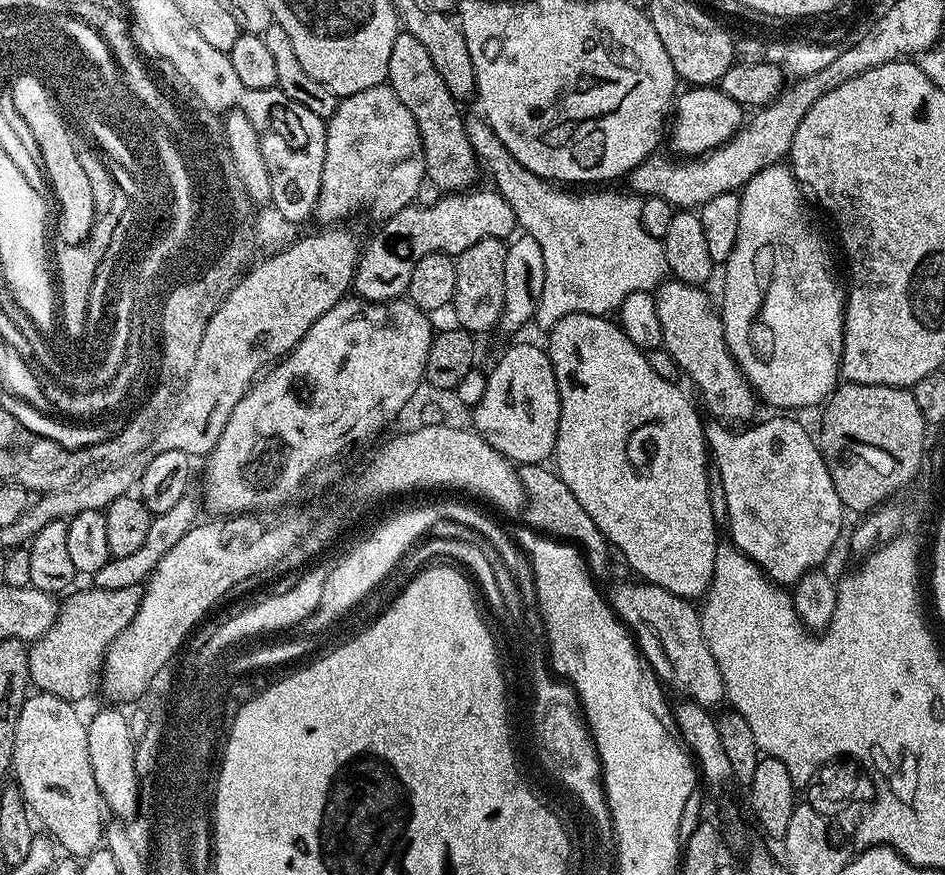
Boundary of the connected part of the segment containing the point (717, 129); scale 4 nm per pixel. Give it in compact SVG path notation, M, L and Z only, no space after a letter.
M718 86L685 87L674 100L674 115L670 120L671 151L677 157L691 158L705 156L710 150L720 148L744 125L744 112L745 105L734 102L734 98L730 98Z

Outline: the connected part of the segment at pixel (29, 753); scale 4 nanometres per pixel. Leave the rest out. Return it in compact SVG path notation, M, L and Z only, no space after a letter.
M37 691L29 695L19 715L18 730L15 731L14 754L11 775L16 776L15 787L20 789L29 813L44 823L43 829L61 849L65 848L72 858L87 858L101 847L106 831L106 805L94 782L94 766L90 766L88 725L85 717L76 713L77 705L54 694Z

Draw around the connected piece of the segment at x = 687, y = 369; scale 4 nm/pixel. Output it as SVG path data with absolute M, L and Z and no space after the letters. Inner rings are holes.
M675 278L665 279L663 285L655 289L655 300L660 309L658 321L662 324L663 351L668 351L673 362L692 379L693 386L700 391L708 407L709 417L723 422L751 421L758 397L730 354L717 305L712 305L711 298L704 291L703 287Z

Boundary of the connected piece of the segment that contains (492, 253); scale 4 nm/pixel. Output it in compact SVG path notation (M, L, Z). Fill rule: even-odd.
M482 238L482 242L474 242L470 250L466 250L461 256L455 257L456 273L458 282L454 286L454 298L450 305L451 311L456 311L455 323L466 331L479 334L479 332L488 332L497 327L500 322L500 315L503 314L503 262L505 241L501 238Z

